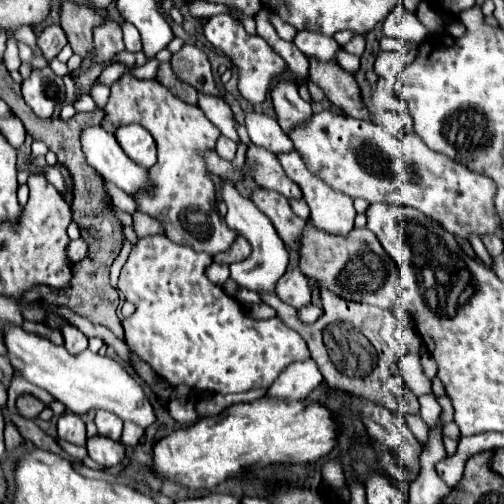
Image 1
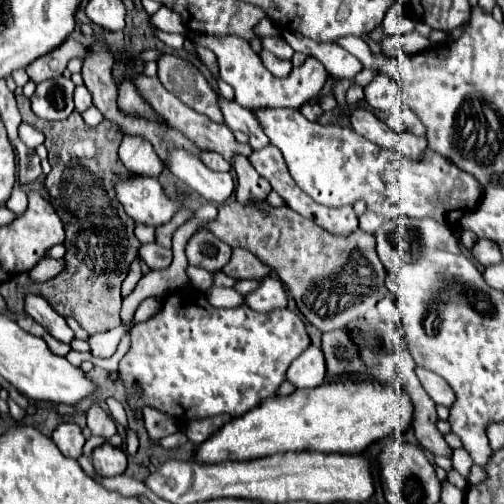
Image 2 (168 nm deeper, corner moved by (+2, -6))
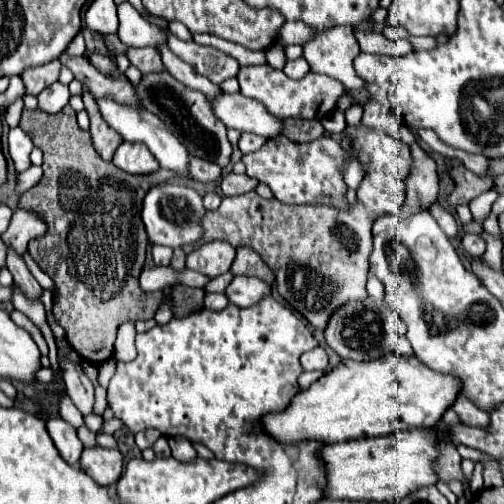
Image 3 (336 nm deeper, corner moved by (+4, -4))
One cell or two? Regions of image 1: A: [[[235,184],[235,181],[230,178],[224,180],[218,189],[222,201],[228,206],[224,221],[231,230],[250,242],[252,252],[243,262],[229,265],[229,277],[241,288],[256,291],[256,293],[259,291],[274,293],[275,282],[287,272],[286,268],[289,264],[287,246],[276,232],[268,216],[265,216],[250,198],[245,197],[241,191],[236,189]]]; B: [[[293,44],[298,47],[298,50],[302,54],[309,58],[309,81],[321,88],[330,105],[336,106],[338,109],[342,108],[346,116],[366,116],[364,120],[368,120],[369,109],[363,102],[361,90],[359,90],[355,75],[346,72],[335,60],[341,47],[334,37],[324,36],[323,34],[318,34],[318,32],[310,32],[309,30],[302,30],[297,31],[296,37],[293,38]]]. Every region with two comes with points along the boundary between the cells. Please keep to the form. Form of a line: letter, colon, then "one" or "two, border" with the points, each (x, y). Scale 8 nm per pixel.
A: one
B: two, border (309, 58), (315, 58), (320, 62), (336, 63)

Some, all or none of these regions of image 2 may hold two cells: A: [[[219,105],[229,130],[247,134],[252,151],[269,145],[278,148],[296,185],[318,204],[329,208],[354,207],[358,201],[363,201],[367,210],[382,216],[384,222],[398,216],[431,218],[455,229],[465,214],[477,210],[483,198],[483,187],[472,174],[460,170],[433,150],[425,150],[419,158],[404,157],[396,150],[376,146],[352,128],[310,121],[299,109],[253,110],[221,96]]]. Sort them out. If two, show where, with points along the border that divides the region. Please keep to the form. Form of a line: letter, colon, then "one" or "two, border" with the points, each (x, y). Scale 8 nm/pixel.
A: two, border (254, 110), (254, 116), (261, 125), (270, 144)

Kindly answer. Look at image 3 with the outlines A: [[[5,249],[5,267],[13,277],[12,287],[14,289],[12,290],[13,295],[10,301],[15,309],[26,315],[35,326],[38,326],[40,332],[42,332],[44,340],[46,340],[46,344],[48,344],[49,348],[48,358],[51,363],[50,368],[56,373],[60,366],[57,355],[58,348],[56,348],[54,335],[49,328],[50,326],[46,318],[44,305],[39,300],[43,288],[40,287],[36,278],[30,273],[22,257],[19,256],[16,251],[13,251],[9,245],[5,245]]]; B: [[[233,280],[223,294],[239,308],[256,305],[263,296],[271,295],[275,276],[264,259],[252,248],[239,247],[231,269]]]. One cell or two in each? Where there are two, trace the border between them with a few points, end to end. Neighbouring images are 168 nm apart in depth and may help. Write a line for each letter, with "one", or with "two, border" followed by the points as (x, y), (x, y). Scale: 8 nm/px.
A: two, border (14, 281), (27, 296), (38, 300)
B: two, border (233, 276), (238, 274), (251, 275), (271, 285)

